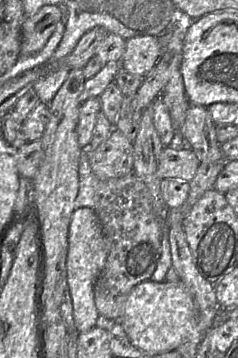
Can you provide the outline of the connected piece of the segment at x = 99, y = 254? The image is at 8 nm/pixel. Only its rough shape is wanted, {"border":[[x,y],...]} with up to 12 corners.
{"border":[[96,212],[71,217],[67,282],[76,331],[96,327],[108,244]]}

